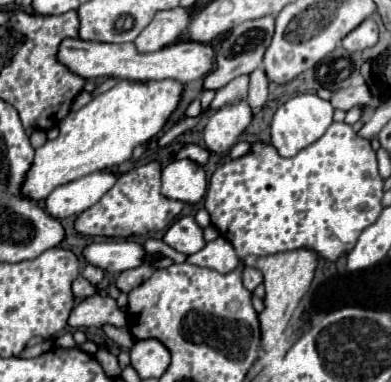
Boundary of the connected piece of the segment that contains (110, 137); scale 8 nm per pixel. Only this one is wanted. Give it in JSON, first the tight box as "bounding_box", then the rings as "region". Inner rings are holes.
{"bounding_box":[21,79,183,203],"region":[[[175,79],[119,81],[115,87],[89,101],[83,109],[71,111],[59,121],[59,137],[49,139],[35,149],[33,163],[21,185],[21,195],[37,203],[59,185],[131,159],[137,145],[147,143],[165,127],[171,113],[177,109],[181,95],[183,83]]]}

